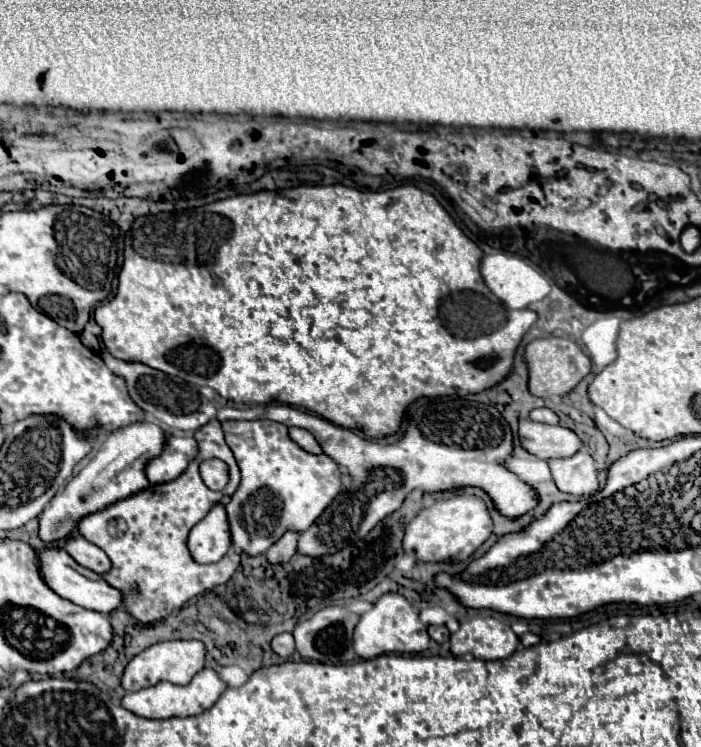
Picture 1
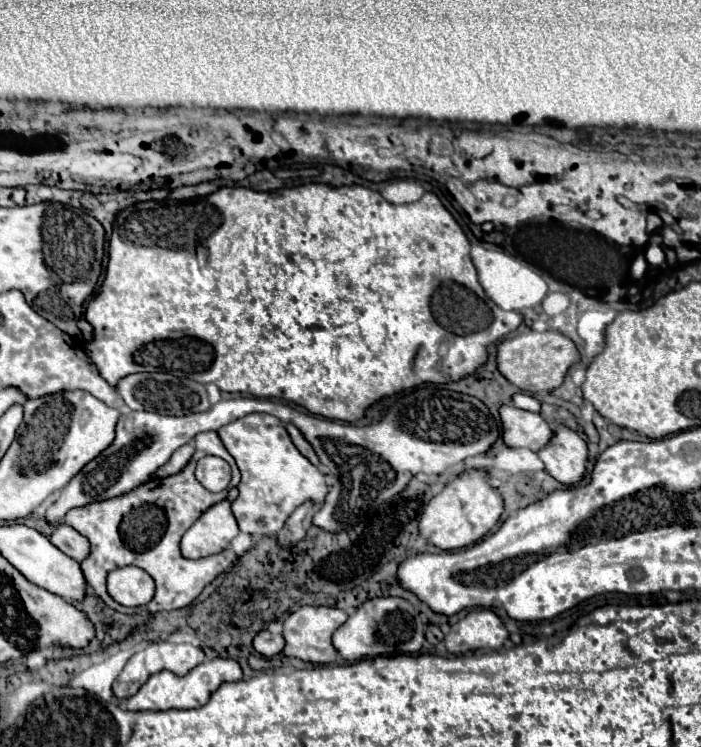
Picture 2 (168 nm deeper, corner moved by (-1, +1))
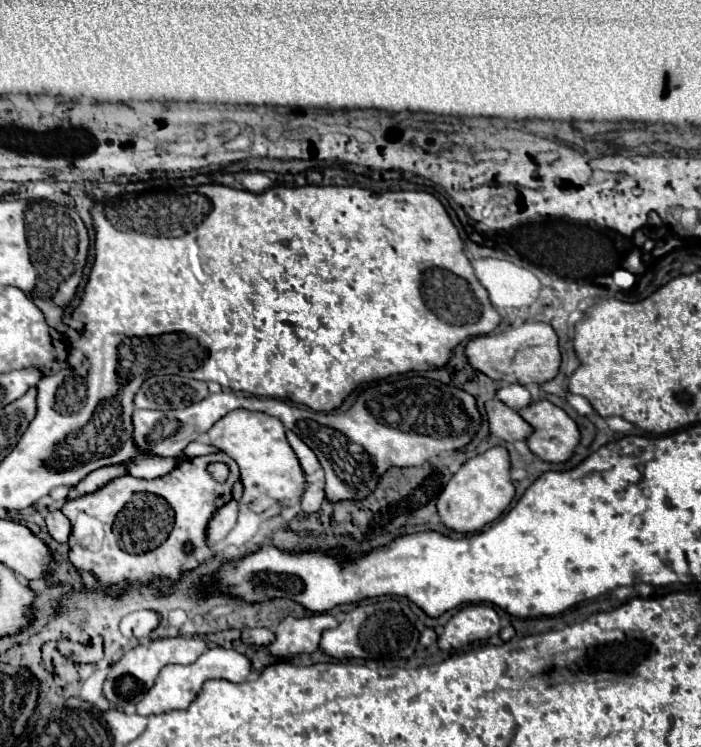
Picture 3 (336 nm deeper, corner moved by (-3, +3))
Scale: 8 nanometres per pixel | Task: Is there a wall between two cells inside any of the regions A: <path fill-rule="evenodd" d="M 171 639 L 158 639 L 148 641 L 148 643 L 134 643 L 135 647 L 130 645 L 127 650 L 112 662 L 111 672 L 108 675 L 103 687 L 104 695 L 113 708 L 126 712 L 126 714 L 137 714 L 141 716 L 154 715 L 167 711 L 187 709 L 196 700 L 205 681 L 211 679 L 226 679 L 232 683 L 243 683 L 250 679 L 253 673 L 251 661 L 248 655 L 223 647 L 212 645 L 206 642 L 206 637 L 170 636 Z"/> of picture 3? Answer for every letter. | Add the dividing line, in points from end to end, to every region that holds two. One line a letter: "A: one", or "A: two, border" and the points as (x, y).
A: two, border (210, 647), (190, 664), (166, 664), (157, 673), (152, 685), (134, 706), (134, 712)

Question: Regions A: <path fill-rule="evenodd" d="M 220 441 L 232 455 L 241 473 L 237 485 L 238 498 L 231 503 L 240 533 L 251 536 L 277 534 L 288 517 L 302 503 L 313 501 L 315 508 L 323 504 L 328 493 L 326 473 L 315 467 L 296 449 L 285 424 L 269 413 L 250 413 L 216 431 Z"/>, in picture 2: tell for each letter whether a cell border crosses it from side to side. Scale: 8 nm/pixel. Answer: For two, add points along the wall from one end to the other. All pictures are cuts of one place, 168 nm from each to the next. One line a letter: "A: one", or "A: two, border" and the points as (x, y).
A: one

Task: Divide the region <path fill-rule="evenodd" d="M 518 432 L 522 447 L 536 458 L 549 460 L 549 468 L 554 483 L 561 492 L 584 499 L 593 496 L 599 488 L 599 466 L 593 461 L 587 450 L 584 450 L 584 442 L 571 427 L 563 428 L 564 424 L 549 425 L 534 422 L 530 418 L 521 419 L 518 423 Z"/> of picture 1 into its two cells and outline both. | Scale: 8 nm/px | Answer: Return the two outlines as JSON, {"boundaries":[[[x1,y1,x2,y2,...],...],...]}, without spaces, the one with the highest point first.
{"boundaries":[[[521,419,518,432,522,447,541,460,569,458,584,450,584,442,571,427,564,424,549,425]],[[587,450,577,451,569,458,549,461,554,483,561,492,584,499,593,496,599,488,599,466]]]}

